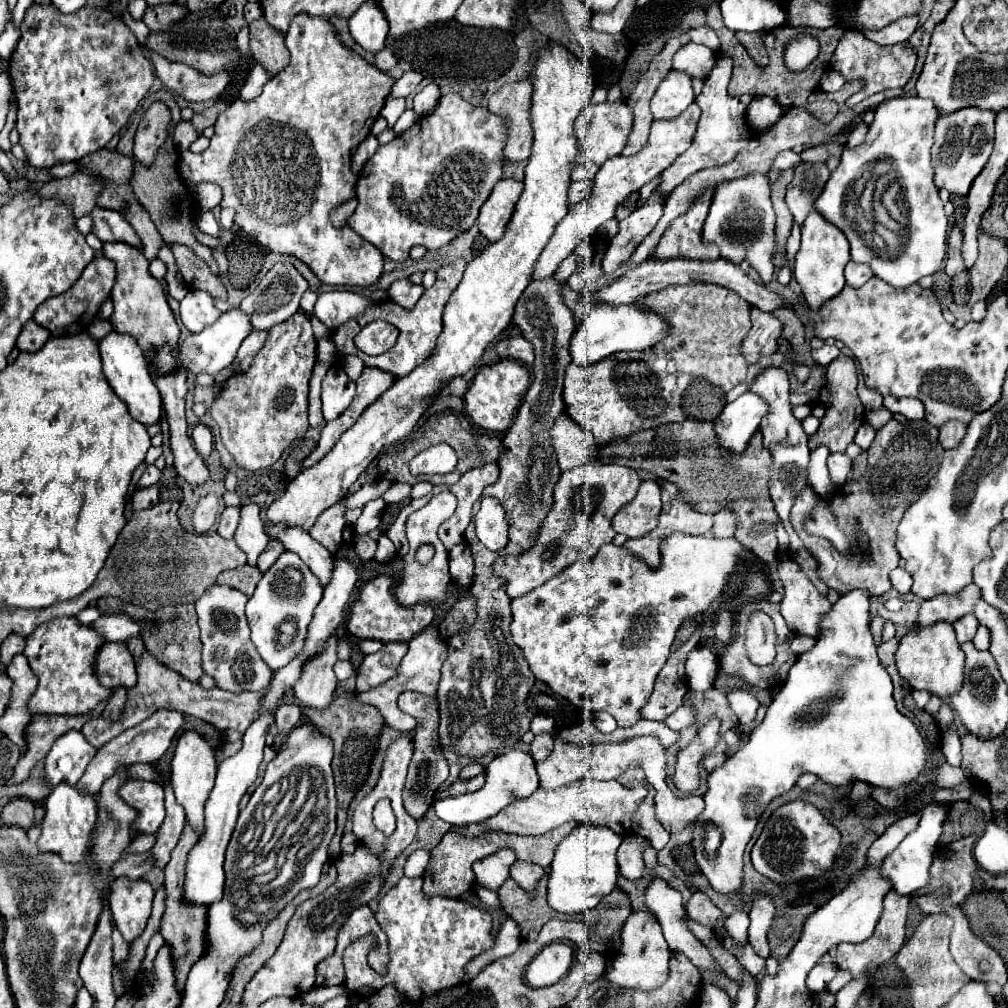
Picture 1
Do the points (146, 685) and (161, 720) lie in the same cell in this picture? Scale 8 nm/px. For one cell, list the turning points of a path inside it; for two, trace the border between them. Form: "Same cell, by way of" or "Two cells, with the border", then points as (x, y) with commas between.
Two cells, with the border (97, 750), (113, 738), (116, 738), (121, 732), (137, 726), (143, 720), (150, 718), (157, 710), (174, 710), (186, 715)

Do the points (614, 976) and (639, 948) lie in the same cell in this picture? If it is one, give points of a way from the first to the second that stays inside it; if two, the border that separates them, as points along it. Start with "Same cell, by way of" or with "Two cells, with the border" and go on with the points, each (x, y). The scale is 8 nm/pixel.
Same cell, by way of (628, 963)

